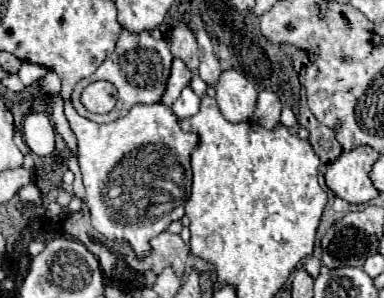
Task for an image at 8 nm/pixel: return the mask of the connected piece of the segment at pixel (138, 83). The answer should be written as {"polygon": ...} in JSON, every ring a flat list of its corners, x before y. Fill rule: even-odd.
{"polygon":[[122,30,118,42,116,42,116,50,112,52,110,58,106,58,100,68,80,80,72,92,72,104,76,108,76,112,92,122,112,122,112,120,118,120,120,116,126,116,128,114,128,108,136,106,136,104,156,104,160,102,160,96,164,96,164,84,168,84,168,76,170,76,170,68,172,68,172,52,168,48,168,42,166,38,162,40,154,40,148,32,128,32,128,30],[96,80,108,80,116,86,118,90,118,102,116,106,108,112,108,114,92,114,88,112,82,102,80,102,80,94,82,90,90,84,90,82,96,82]]}

